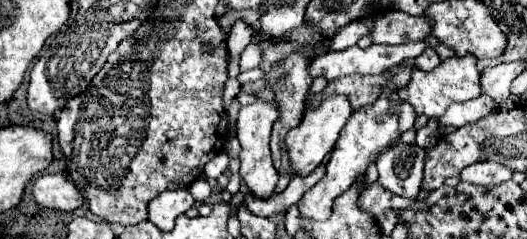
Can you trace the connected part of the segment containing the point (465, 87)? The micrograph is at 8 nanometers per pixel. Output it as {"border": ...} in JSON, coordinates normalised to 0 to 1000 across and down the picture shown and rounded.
{"border":[[[879,234],[879,243],[841,251],[818,301],[803,301],[795,285],[784,285],[776,351],[765,360],[765,368],[757,368],[753,393],[757,393],[757,410],[776,418],[784,435],[784,452],[787,452],[791,477],[806,477],[814,494],[833,494],[833,485],[841,485],[841,469],[848,460],[852,435],[898,418],[898,410],[905,410],[913,393],[909,293],[905,293],[901,259],[905,251],[898,234]]]}

